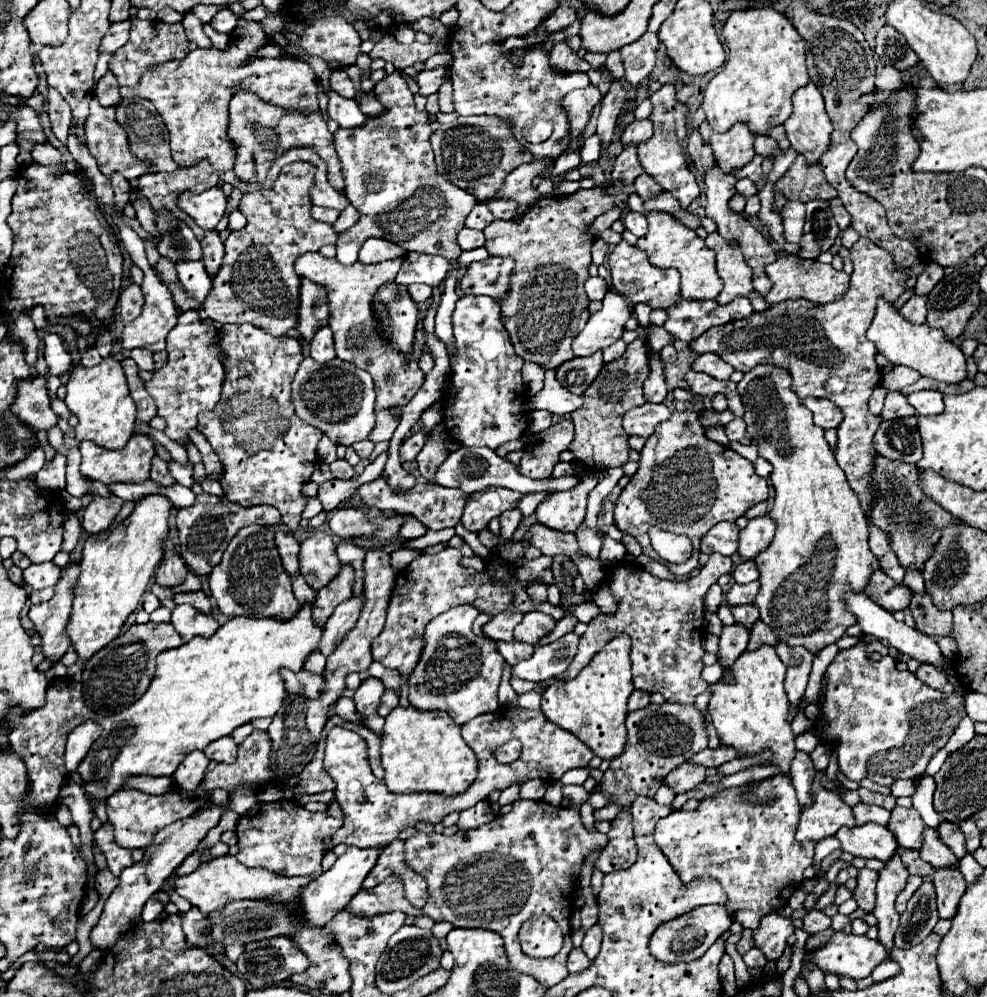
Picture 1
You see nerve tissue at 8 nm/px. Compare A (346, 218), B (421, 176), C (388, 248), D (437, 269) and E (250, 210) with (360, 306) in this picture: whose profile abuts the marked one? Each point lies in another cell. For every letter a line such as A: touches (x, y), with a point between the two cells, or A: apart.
A: apart
B: touches (345, 264)
C: touches (379, 262)
D: touches (399, 270)
E: touches (297, 258)

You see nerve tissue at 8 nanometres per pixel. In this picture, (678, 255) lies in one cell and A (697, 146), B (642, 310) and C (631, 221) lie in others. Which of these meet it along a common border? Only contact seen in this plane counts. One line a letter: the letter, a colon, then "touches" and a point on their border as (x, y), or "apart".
A: apart
B: apart
C: touches (647, 227)

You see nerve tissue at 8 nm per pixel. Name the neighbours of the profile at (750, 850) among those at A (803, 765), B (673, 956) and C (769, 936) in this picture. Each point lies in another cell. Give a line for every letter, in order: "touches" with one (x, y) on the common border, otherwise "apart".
A: touches (795, 792)
B: touches (729, 913)
C: touches (763, 917)

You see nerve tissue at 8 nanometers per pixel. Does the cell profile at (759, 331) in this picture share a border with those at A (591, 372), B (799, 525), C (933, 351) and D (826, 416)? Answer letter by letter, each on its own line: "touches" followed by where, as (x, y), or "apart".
A: apart
B: touches (850, 485)
C: touches (872, 321)
D: touches (831, 401)

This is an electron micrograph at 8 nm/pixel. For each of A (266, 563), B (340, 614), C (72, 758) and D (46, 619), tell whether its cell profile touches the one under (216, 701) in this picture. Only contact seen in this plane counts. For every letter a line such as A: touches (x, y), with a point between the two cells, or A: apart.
A: touches (267, 617)
B: touches (320, 639)
C: touches (92, 743)
D: apart

